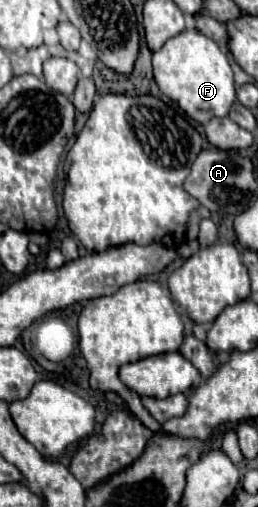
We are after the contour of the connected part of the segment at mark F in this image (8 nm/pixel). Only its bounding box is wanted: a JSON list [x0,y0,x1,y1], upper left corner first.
[153,30,235,124]

